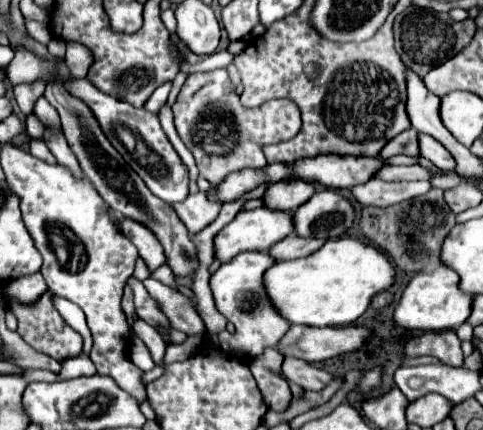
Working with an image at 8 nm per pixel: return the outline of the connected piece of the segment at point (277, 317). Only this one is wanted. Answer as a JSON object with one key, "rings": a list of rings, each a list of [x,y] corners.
{"rings":[[[245,251],[233,257],[229,263],[223,263],[217,273],[211,277],[211,291],[217,303],[217,309],[221,315],[225,315],[227,321],[235,325],[235,333],[231,335],[231,353],[239,357],[259,357],[267,347],[277,349],[277,343],[283,339],[285,331],[291,327],[285,317],[277,311],[277,307],[271,303],[265,285],[263,275],[265,271],[275,263],[273,257],[265,251]]]}

